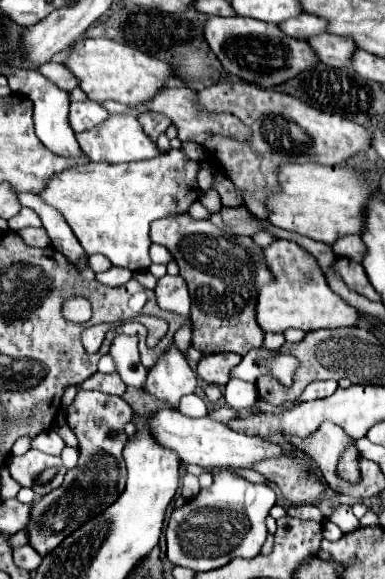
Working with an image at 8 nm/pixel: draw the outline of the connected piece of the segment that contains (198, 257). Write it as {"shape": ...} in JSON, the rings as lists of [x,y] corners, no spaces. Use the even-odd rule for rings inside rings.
{"shape":[[[177,215],[175,219],[159,219],[151,223],[151,241],[169,249],[175,263],[179,265],[179,275],[185,279],[191,295],[191,321],[193,321],[193,347],[205,353],[233,351],[245,355],[251,349],[263,345],[263,329],[255,319],[255,305],[259,287],[273,281],[273,275],[265,263],[263,249],[255,245],[251,237],[231,235],[221,231],[209,221],[195,221],[189,215]]]}

